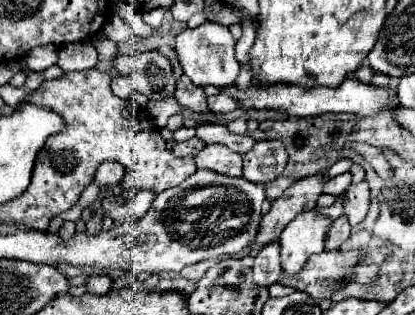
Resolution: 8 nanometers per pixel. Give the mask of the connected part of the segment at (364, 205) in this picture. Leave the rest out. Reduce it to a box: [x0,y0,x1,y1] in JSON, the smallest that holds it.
[344,182,370,226]

